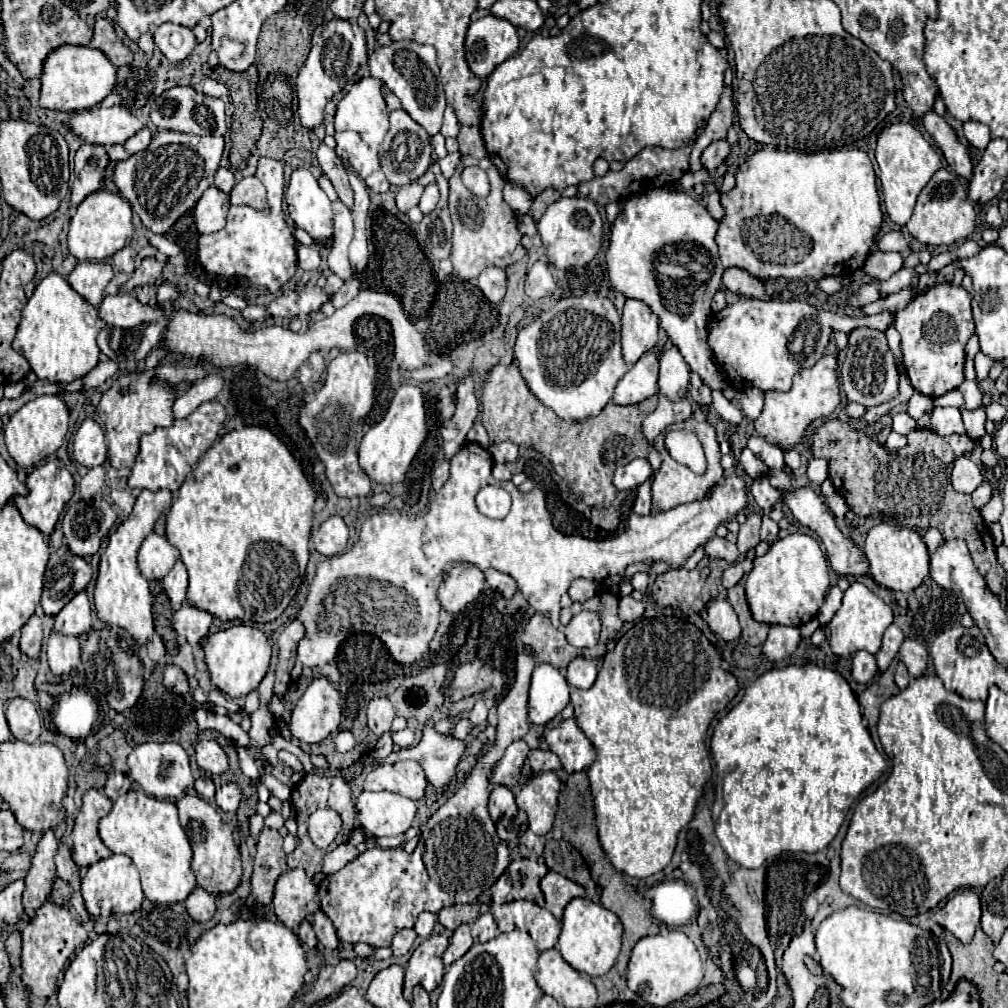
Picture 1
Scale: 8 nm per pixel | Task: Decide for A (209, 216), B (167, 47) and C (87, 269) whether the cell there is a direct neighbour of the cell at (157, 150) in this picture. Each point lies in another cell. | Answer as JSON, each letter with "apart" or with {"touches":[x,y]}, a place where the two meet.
{"A":{"touches":[200,197]},"B":"apart","C":"apart"}

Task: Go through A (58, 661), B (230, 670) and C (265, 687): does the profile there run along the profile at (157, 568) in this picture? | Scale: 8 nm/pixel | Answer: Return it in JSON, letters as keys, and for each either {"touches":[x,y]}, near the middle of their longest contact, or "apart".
{"A":"apart","B":"apart","C":"apart"}

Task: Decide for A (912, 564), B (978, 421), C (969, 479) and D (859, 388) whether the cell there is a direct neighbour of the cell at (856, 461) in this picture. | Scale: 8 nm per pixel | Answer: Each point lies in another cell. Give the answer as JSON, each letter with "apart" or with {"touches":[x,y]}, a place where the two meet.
{"A":{"touches":[899,525]},"B":{"touches":[970,436]},"C":{"touches":[951,479]},"D":"apart"}

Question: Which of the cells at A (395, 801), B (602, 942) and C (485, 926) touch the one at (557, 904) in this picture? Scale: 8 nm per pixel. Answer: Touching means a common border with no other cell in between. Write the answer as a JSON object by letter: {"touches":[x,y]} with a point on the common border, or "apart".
{"A":"apart","B":{"touches":[568,903]},"C":"apart"}

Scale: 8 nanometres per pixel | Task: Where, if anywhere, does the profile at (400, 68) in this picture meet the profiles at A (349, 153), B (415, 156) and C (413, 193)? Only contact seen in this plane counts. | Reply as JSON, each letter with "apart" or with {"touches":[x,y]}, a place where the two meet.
{"A":{"touches":[377,78]},"B":{"touches":[416,122]},"C":"apart"}

